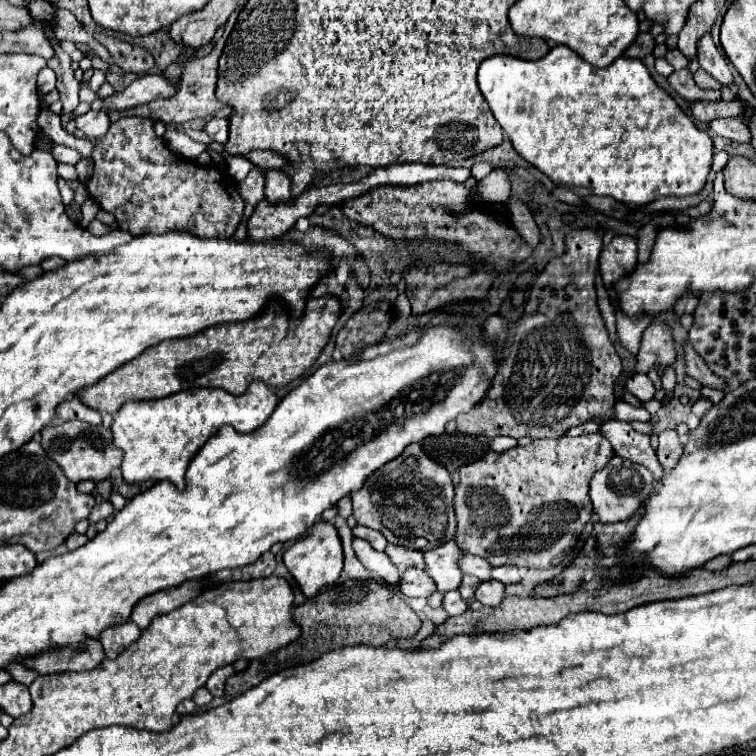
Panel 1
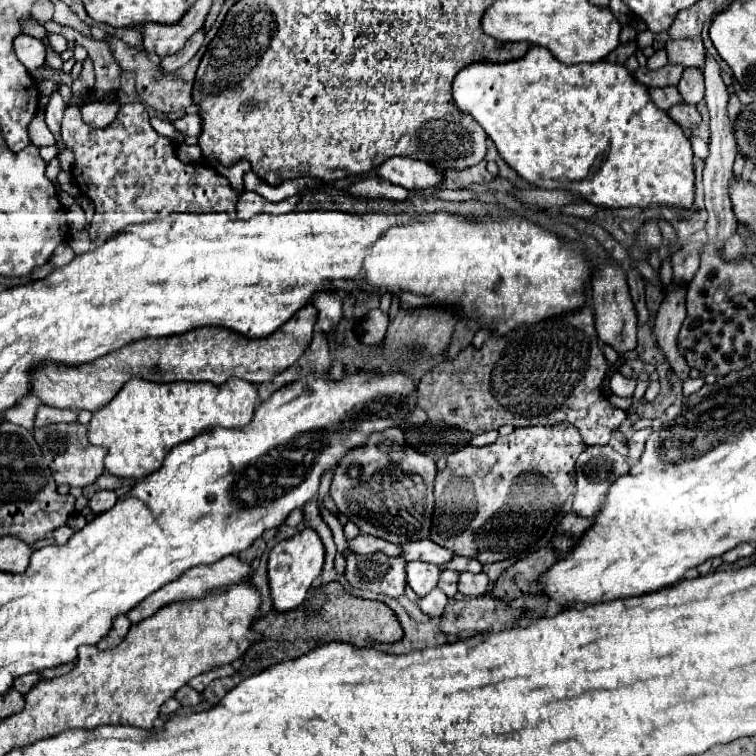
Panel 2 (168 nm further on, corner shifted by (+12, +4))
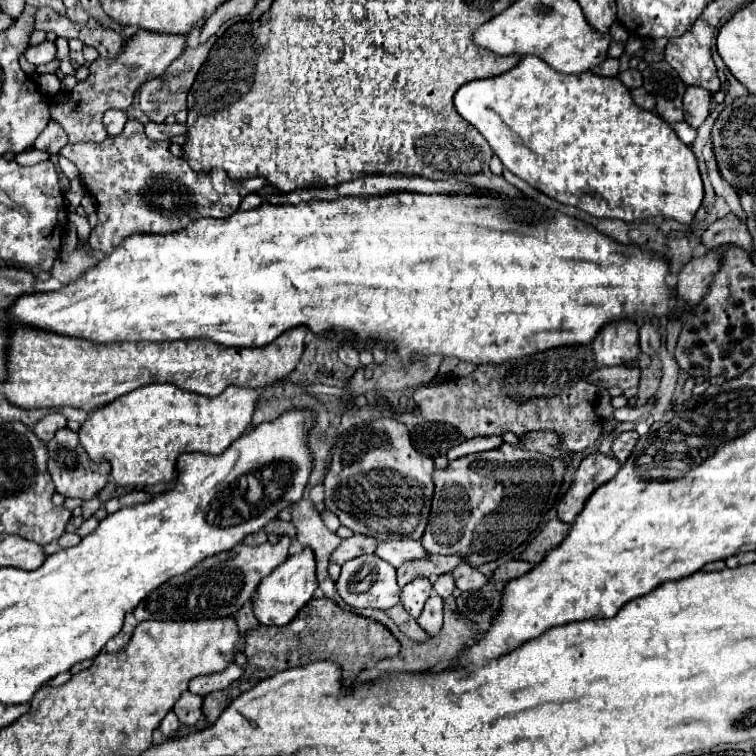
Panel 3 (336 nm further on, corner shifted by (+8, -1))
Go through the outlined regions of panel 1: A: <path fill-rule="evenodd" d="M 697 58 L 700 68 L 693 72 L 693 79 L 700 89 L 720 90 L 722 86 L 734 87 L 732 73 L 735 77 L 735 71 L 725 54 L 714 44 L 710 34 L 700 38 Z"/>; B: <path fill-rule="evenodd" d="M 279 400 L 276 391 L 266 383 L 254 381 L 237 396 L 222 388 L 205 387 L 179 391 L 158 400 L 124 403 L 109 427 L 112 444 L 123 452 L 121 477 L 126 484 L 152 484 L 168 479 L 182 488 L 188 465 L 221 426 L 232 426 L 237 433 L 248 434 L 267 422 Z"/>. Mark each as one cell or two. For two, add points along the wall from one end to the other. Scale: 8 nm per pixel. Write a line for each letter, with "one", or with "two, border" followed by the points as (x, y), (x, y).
A: two, border (700, 68), (703, 68), (723, 85)
B: one

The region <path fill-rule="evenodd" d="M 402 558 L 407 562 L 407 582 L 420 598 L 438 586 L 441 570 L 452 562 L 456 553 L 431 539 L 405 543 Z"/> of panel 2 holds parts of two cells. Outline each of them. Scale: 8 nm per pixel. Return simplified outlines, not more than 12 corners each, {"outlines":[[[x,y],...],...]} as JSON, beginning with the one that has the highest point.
{"outlines":[[[431,539],[405,543],[402,558],[443,569],[456,553]],[[407,562],[407,582],[420,598],[438,586],[441,568]]]}

